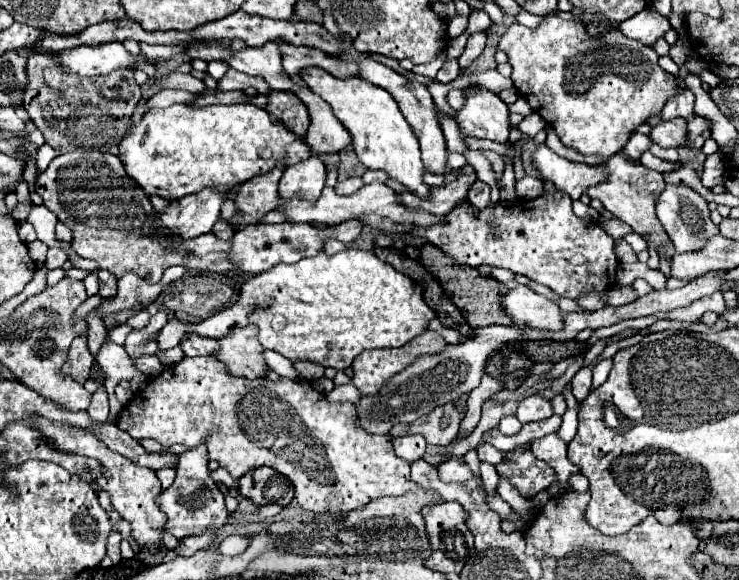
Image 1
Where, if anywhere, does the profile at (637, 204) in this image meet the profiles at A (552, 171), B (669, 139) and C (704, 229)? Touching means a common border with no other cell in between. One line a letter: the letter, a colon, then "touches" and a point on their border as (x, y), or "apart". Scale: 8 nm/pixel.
A: touches (600, 182)
B: apart
C: touches (660, 221)

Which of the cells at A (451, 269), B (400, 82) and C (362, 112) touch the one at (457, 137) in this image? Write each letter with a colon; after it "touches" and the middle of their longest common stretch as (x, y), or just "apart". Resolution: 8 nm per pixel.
A: apart
B: touches (442, 132)
C: apart

